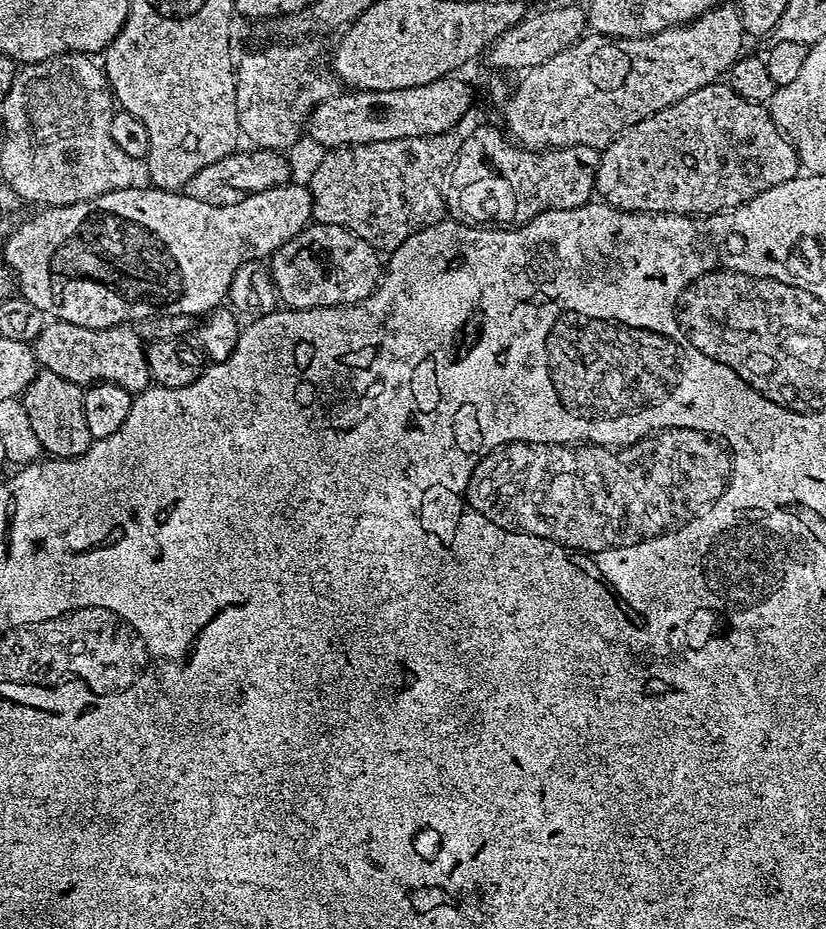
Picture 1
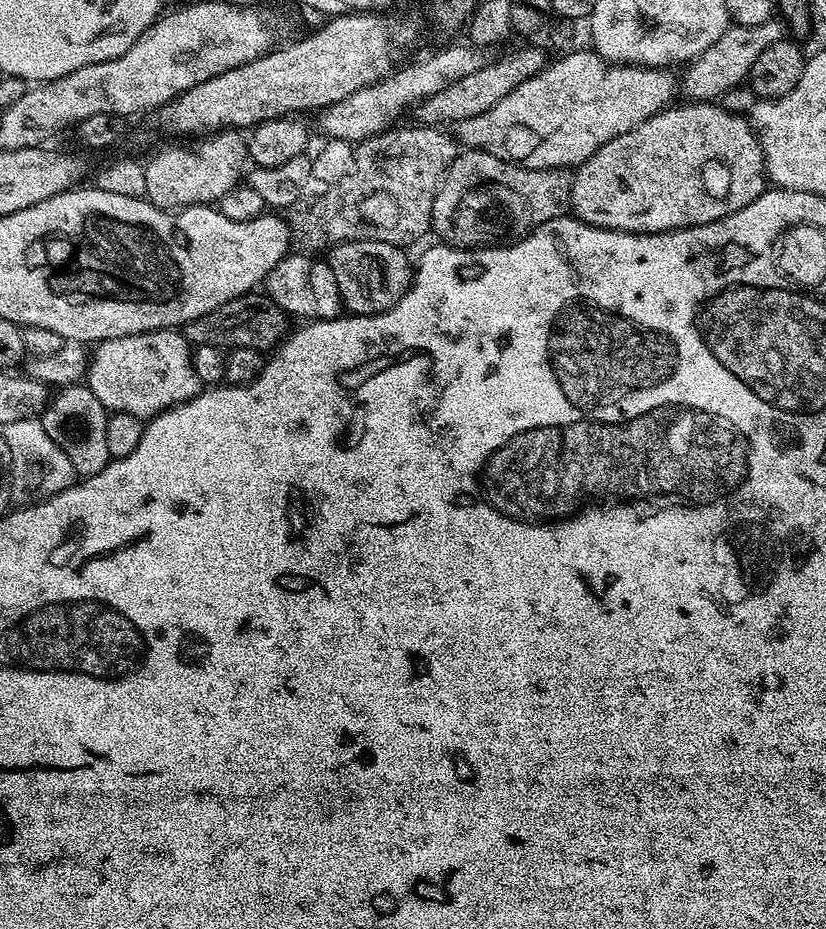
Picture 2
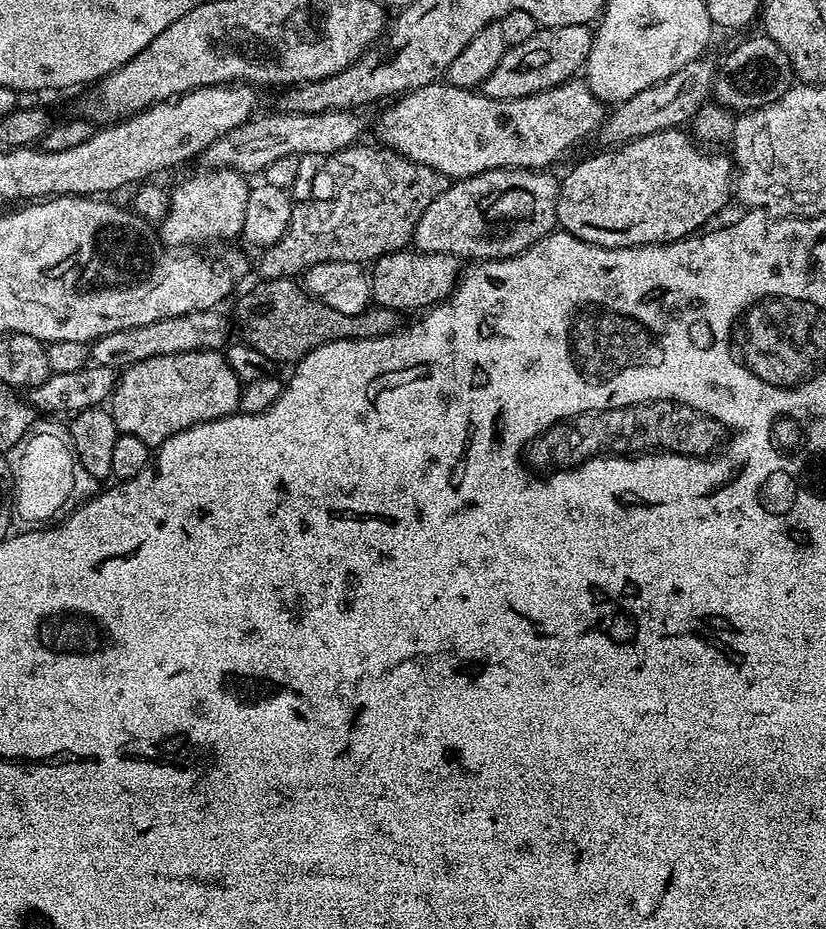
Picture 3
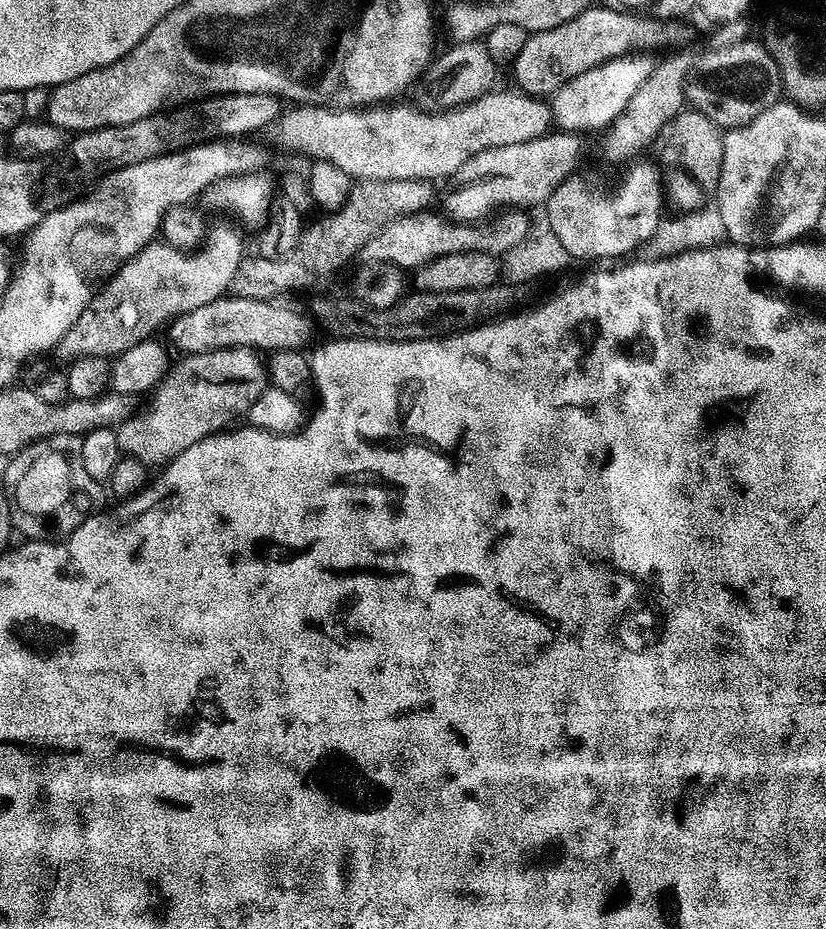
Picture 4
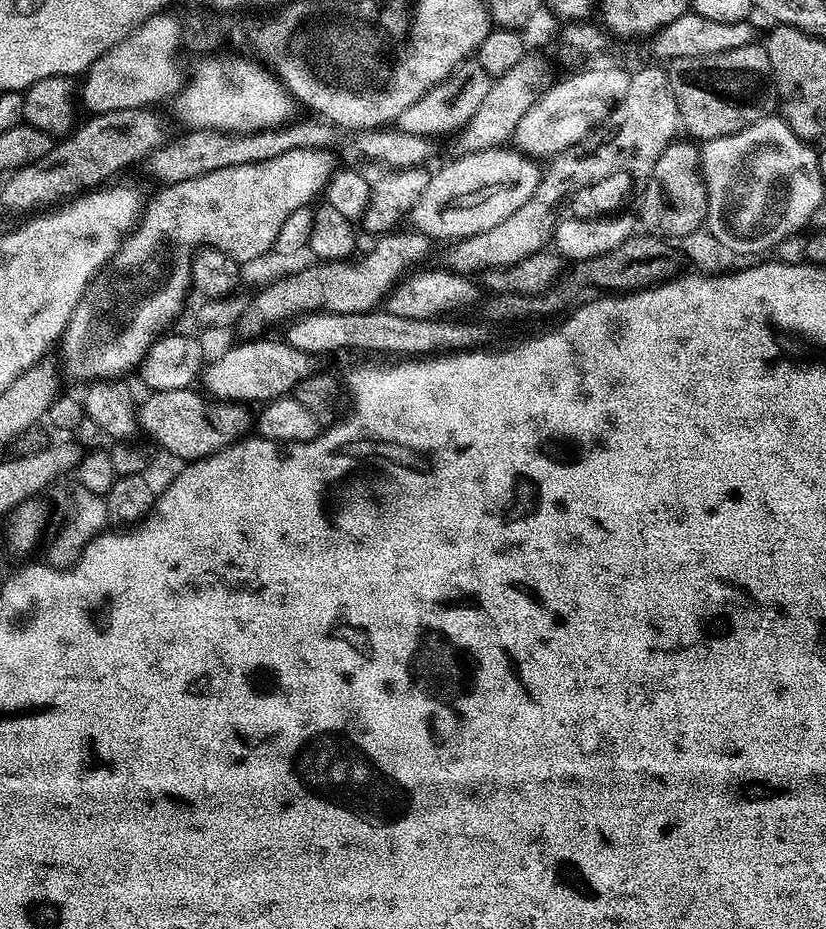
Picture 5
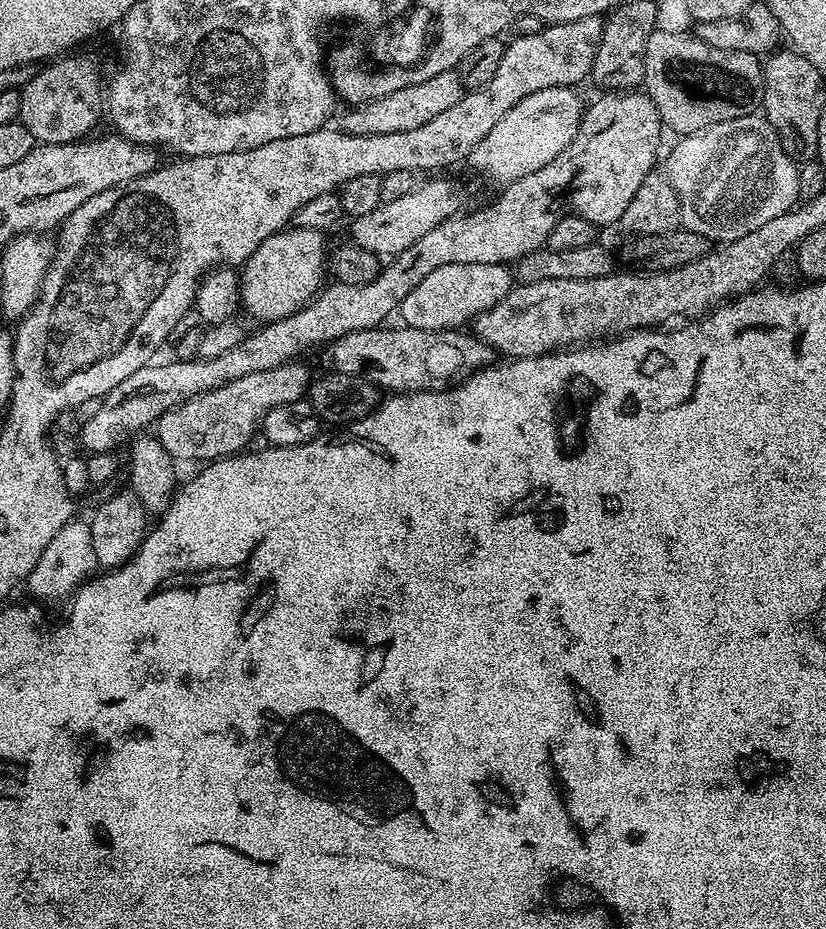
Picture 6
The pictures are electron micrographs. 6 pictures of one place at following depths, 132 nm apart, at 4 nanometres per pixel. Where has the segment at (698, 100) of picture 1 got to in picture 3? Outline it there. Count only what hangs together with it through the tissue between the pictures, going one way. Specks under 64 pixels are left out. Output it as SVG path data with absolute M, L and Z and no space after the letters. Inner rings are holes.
M671 128L665 132L655 132L649 136L643 136L632 140L628 144L617 144L607 150L600 150L597 156L588 156L580 160L560 180L560 193L558 194L558 206L556 207L556 222L563 231L576 236L579 240L585 240L596 244L600 248L641 248L647 244L672 244L675 240L682 240L686 236L699 233L705 227L704 224L711 216L716 216L731 201L734 196L734 164L727 155L711 156L711 151L705 150L692 139L687 131L680 128Z

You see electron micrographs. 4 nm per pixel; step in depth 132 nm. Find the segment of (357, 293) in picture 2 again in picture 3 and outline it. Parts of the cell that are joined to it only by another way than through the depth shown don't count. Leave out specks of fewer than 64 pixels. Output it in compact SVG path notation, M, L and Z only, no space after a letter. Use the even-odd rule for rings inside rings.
M397 250L378 257L370 268L373 305L392 308L395 312L407 314L415 308L427 310L442 300L448 299L456 290L462 275L461 257L437 252L419 250Z

